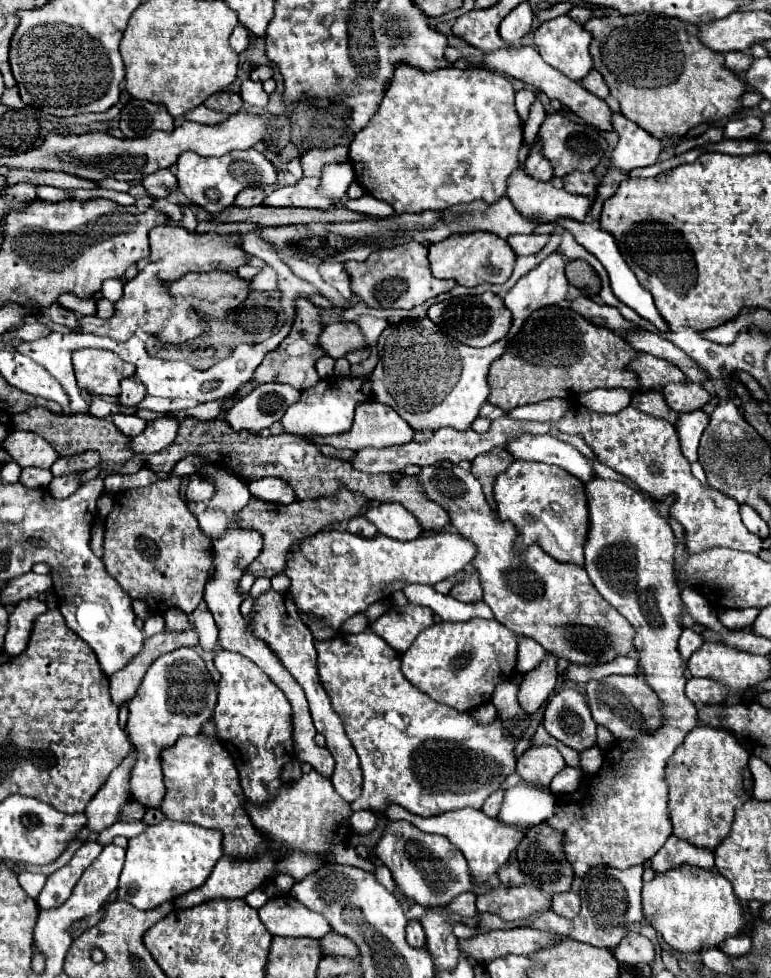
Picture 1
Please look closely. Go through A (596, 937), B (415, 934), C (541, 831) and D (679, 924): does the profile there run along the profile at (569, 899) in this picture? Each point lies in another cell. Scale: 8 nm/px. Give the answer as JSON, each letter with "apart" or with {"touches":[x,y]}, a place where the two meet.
{"A":{"touches":[566,917]},"B":"apart","C":{"touches":[563,891]},"D":"apart"}

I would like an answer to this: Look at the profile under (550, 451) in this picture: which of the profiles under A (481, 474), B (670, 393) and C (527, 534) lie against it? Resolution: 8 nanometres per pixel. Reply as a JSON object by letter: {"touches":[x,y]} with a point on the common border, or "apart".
{"A":{"touches":[511,453]},"B":"apart","C":{"touches":[554,465]}}

